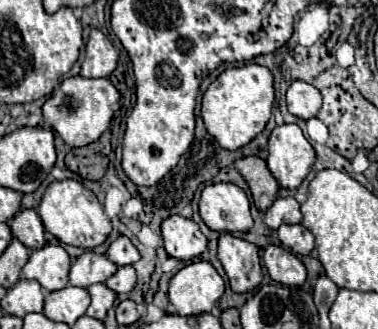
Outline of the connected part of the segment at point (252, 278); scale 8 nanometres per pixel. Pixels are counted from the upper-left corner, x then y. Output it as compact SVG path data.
M223 232L219 236L219 260L225 268L233 292L249 292L261 282L259 248L239 236Z

